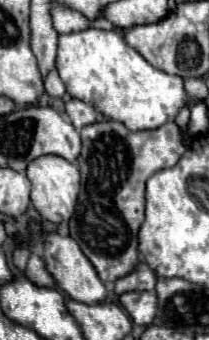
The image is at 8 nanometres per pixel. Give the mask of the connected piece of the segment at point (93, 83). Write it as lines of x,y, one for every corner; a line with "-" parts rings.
85,29
59,35
57,71
67,87
67,93
95,107
113,121
125,123
131,131
159,129
173,121
179,109
187,103
183,79
163,73
149,65
131,45
127,45
119,29

